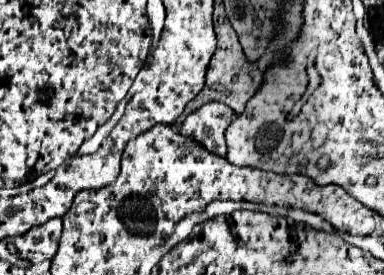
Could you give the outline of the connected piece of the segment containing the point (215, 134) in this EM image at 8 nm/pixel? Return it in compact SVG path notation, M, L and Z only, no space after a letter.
M208 102L200 110L186 116L180 132L188 134L196 142L202 142L210 152L226 156L224 132L234 120L236 112L220 102Z

